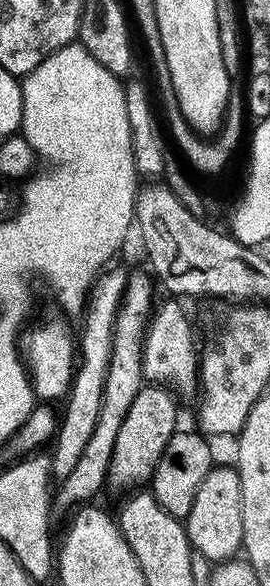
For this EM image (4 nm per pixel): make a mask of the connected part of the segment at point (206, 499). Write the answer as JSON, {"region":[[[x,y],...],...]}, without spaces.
{"region":[[[218,464],[199,483],[195,503],[183,521],[189,544],[204,555],[210,563],[220,563],[236,558],[243,549],[243,507],[241,506],[241,480],[236,468]]]}

